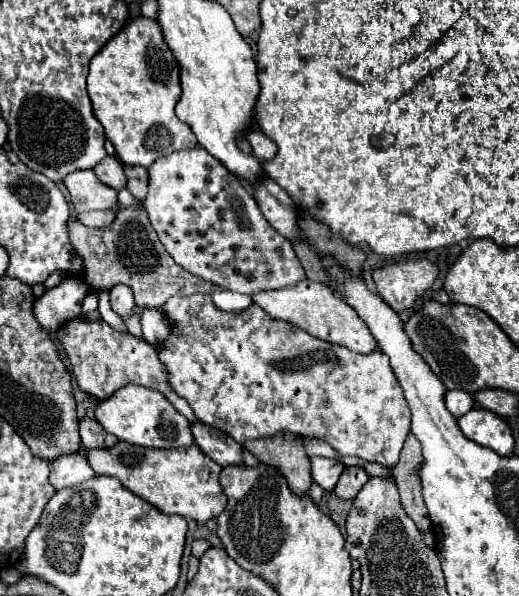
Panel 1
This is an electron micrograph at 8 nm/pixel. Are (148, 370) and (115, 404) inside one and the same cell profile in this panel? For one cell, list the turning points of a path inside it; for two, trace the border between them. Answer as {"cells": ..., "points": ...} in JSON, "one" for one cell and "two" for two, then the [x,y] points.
{"cells":"two","points":[[95,401],[107,399],[118,389],[125,386],[135,385],[155,389],[163,393],[168,398],[168,401],[191,424]]}

